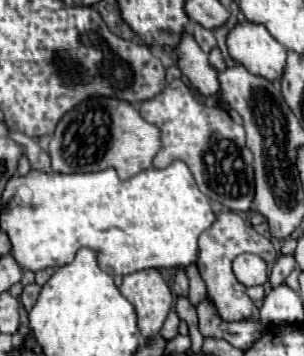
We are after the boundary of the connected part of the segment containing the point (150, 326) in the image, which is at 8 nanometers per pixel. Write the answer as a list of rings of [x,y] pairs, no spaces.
[[[141,270],[123,278],[121,294],[133,304],[137,326],[145,340],[159,336],[173,306],[173,296],[159,270]]]

